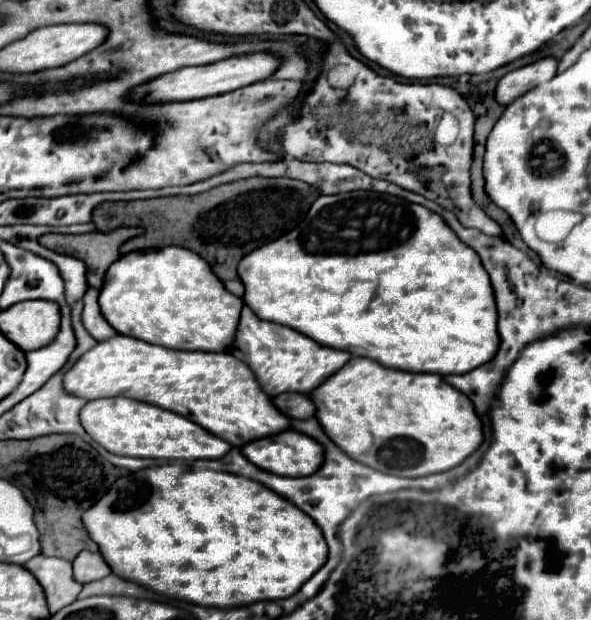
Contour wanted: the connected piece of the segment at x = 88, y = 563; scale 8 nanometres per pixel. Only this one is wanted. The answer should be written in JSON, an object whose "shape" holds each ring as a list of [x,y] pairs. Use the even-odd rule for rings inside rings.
{"shape":[[[81,551],[73,561],[73,577],[79,583],[89,583],[103,579],[111,573],[107,561],[101,557],[99,551]]]}

